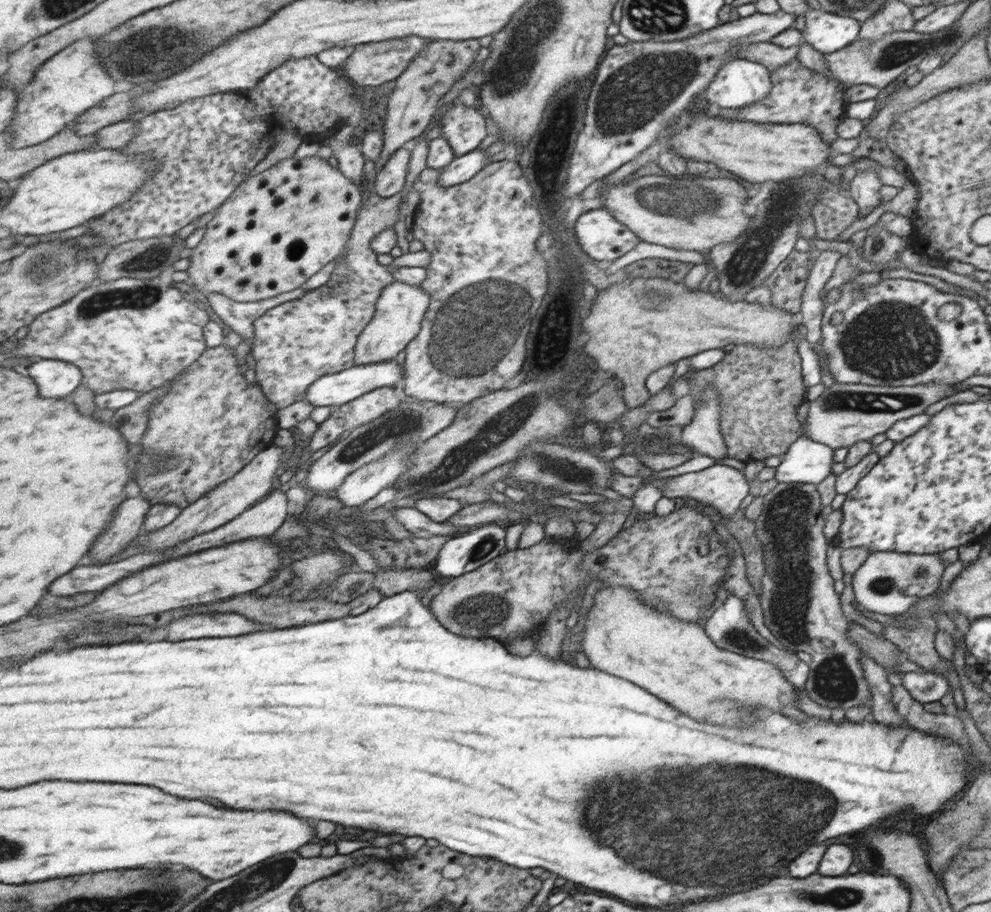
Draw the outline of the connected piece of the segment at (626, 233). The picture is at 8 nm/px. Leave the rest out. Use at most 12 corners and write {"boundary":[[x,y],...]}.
{"boundary":[[605,208],[571,227],[593,261],[616,262],[641,241]]}

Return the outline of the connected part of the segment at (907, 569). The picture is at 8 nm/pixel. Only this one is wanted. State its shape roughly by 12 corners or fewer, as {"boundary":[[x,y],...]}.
{"boundary":[[873,552],[852,574],[858,606],[901,615],[939,586],[939,554]]}

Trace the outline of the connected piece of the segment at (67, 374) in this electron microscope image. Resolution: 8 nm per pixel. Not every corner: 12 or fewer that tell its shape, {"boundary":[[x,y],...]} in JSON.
{"boundary":[[66,360],[27,369],[45,398],[69,396],[85,380]]}

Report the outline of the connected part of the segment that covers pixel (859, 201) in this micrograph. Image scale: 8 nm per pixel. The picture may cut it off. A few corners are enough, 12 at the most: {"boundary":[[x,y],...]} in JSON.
{"boundary":[[871,169],[859,171],[846,196],[858,210],[872,210],[882,186]]}

